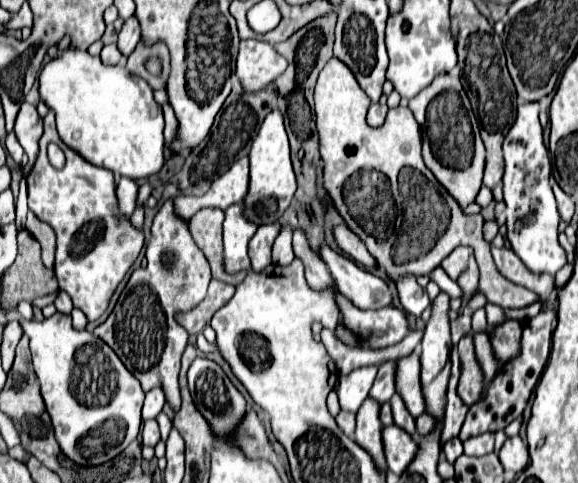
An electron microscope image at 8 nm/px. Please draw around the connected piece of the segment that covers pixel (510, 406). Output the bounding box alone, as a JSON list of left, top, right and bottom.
[460,310,556,442]

